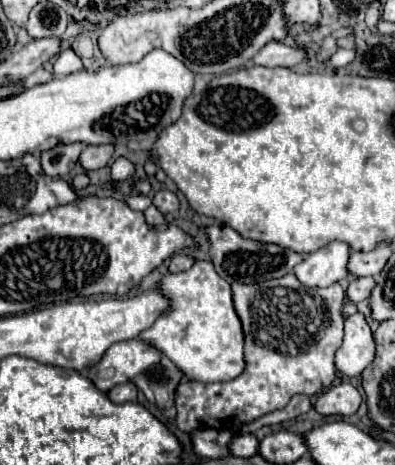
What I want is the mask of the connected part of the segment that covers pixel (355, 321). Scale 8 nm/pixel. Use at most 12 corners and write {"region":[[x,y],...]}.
{"region":[[362,313],[344,325],[336,369],[358,377],[376,357]]}

